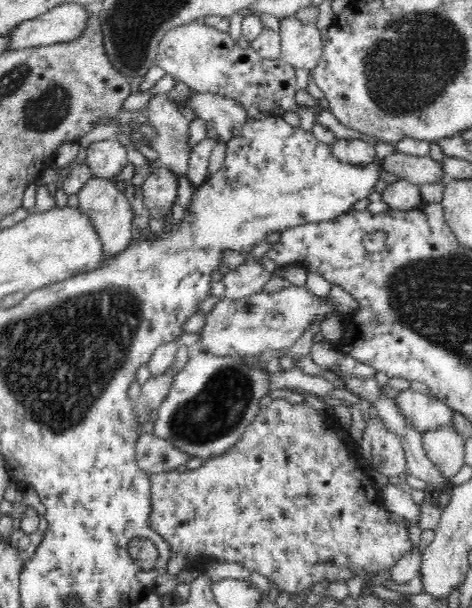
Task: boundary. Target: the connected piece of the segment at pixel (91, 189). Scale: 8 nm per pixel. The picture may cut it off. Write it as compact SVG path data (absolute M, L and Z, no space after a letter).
M93 177L84 184L77 196L79 207L88 214L92 225L97 227L96 232L98 232L102 242L103 260L107 260L126 249L132 239L134 210L126 196L116 188L116 183Z

